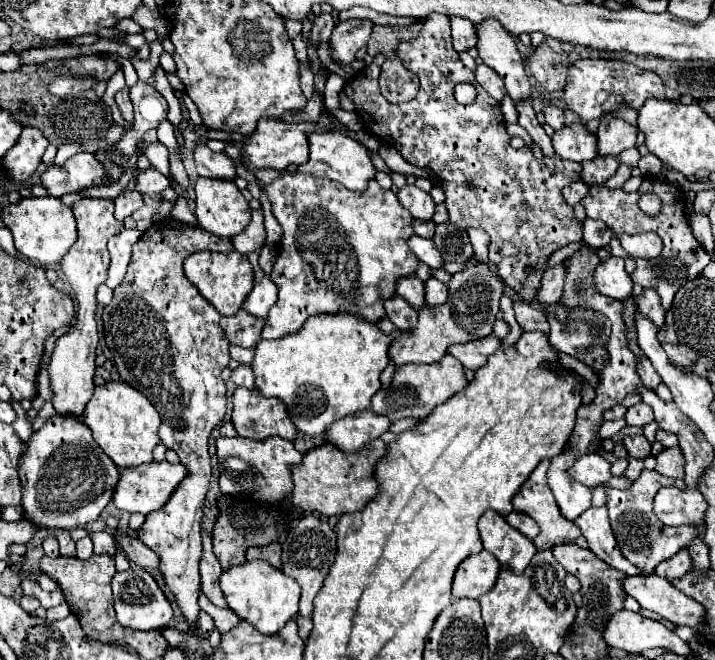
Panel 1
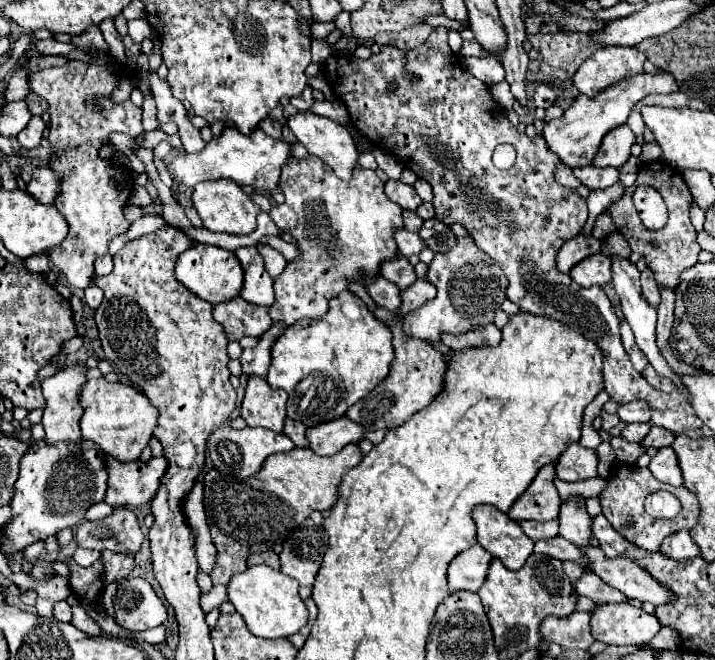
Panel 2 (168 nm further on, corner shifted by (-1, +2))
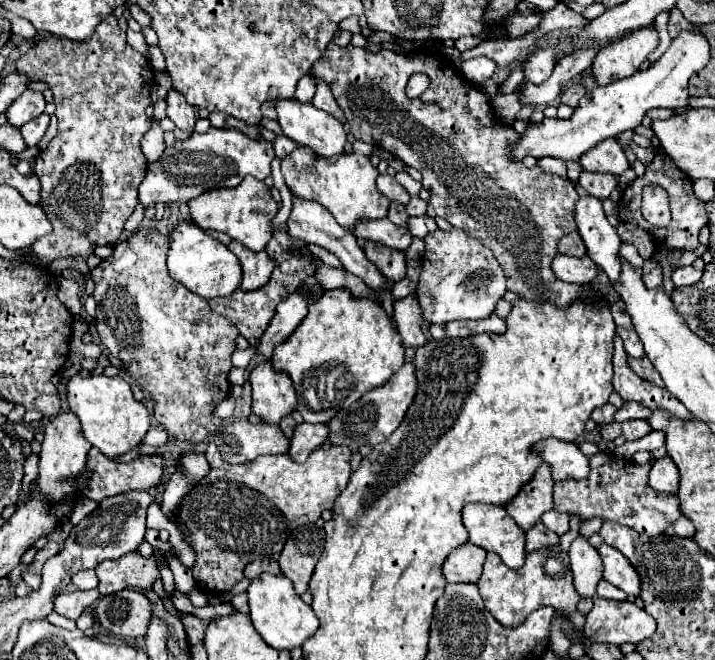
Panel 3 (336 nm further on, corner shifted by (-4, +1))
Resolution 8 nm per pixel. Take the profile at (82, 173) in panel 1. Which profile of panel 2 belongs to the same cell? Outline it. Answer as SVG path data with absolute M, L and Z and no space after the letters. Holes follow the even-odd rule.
M39 165L33 171L31 181L27 183L27 193L41 203L53 203L61 187L61 177L49 169L49 165Z

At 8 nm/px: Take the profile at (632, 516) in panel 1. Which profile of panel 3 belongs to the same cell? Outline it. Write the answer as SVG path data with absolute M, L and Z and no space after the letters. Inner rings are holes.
M598 452L588 458L590 474L584 480L564 480L554 484L554 508L566 514L574 514L580 520L610 520L622 526L630 526L640 534L656 536L666 530L676 518L680 518L678 498L672 494L660 494L652 490L646 480L652 462L634 464L626 458L616 458L612 452Z

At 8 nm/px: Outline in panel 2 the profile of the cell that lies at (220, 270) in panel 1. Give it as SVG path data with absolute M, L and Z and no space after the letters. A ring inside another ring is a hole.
M199 243L199 245L191 247L189 251L181 253L177 259L177 265L175 265L175 277L189 291L193 291L197 297L209 301L211 305L231 301L241 291L241 263L237 261L233 251L221 249L217 245Z

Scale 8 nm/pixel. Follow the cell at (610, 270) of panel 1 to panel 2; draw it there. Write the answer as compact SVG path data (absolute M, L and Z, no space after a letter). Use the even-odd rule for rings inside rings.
M597 253L593 257L587 257L579 265L575 265L569 275L581 287L593 287L593 285L603 287L603 285L611 283L611 275L613 275L611 261L603 253Z

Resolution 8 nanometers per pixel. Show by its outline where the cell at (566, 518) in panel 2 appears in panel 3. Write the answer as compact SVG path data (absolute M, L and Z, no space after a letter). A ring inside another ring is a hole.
M576 538L570 546L570 568L574 572L574 586L580 598L594 598L596 586L602 580L602 562L598 550L586 538Z

